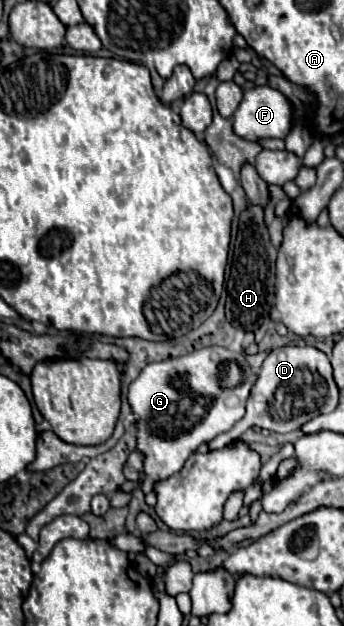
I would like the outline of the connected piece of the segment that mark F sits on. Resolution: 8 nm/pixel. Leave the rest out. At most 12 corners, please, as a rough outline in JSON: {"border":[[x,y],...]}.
{"border":[[268,85],[244,91],[232,123],[242,139],[284,139],[290,103]]}

